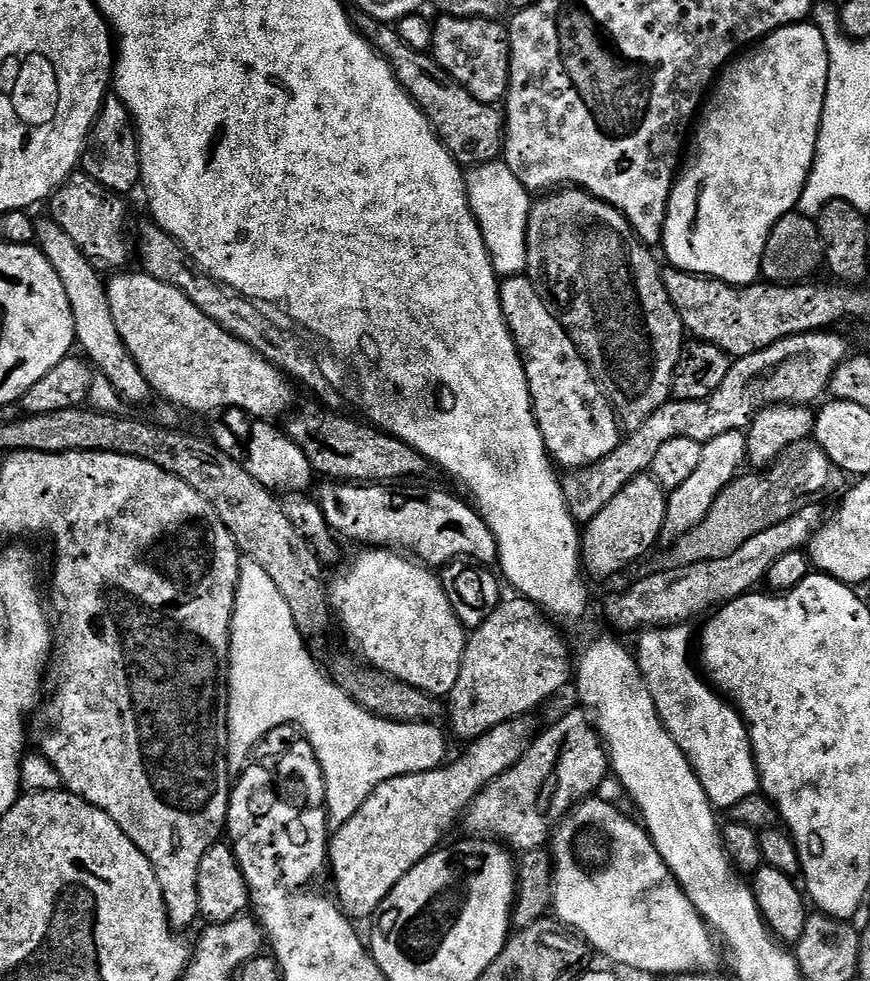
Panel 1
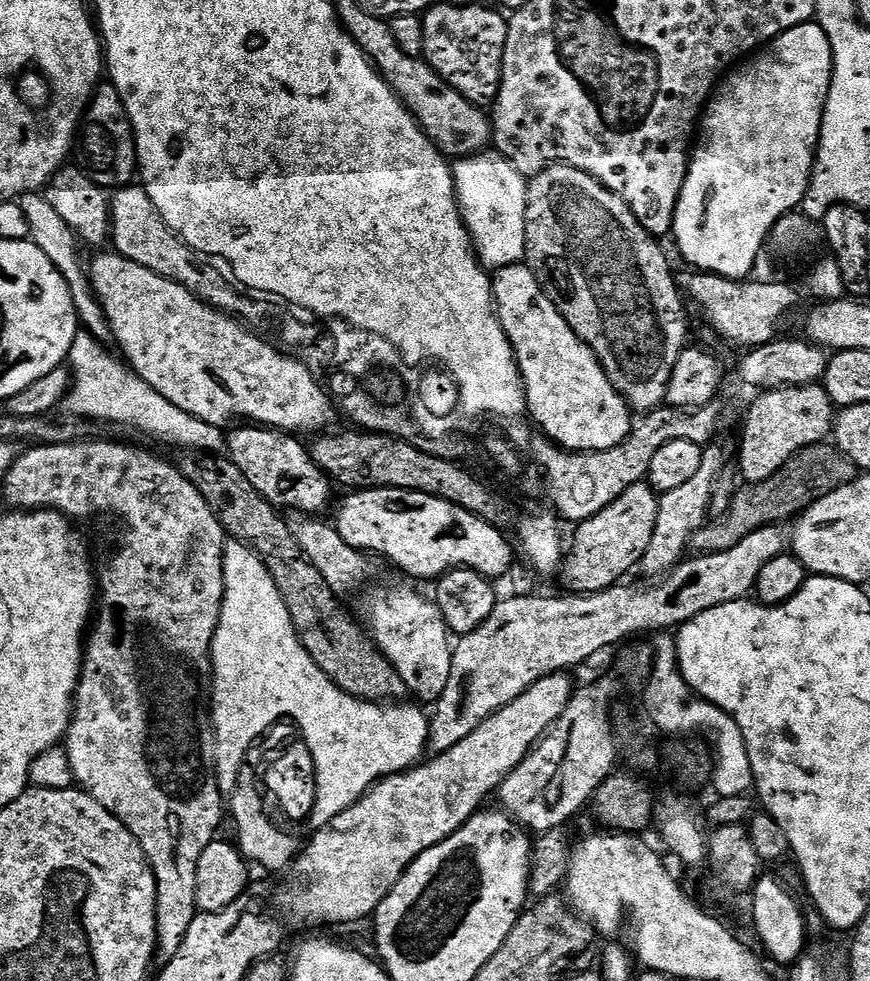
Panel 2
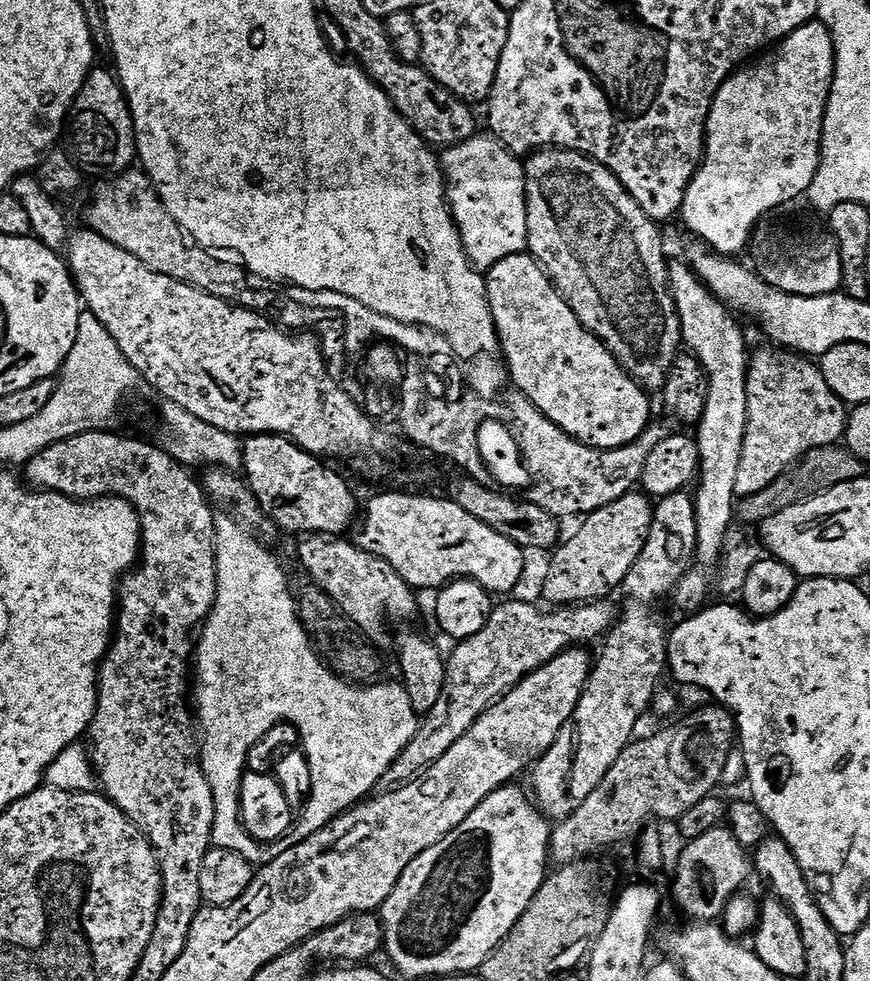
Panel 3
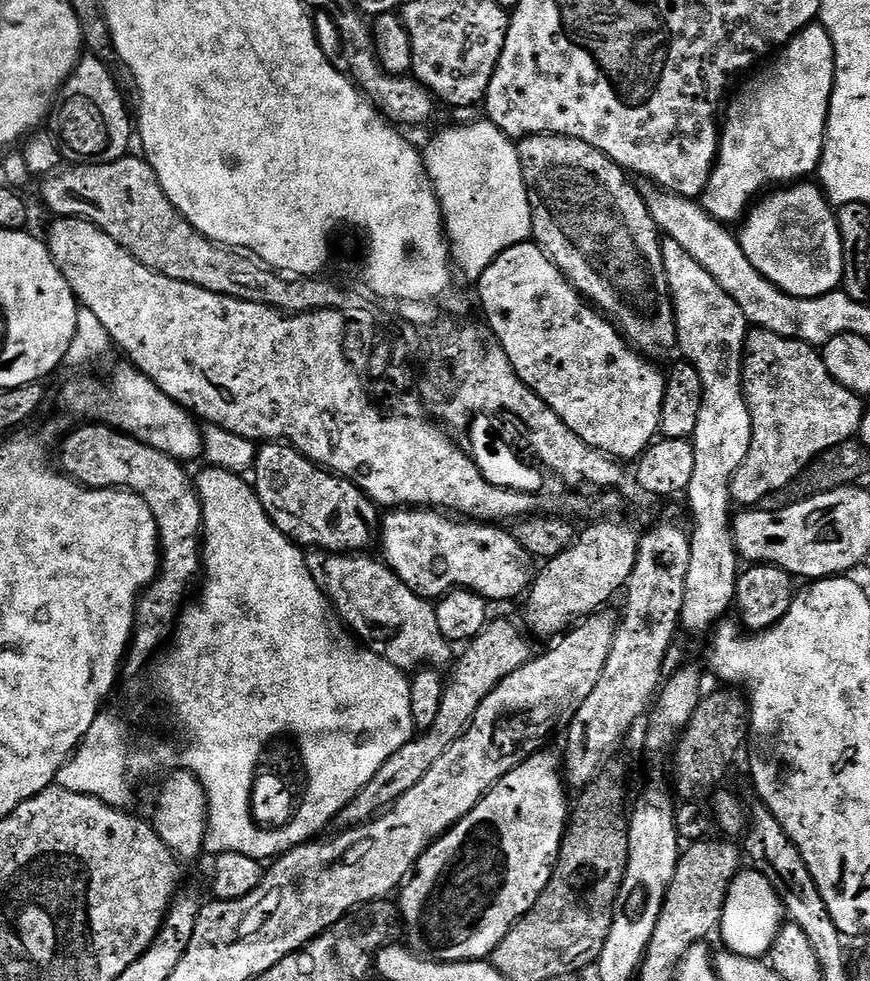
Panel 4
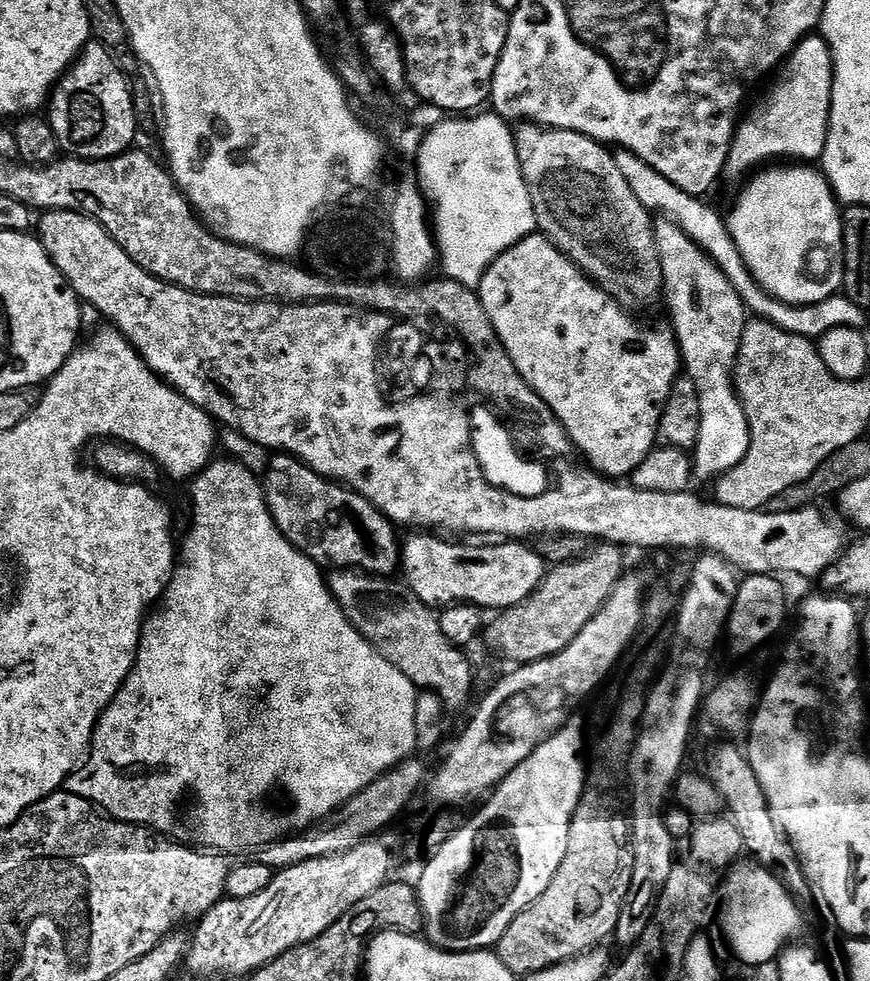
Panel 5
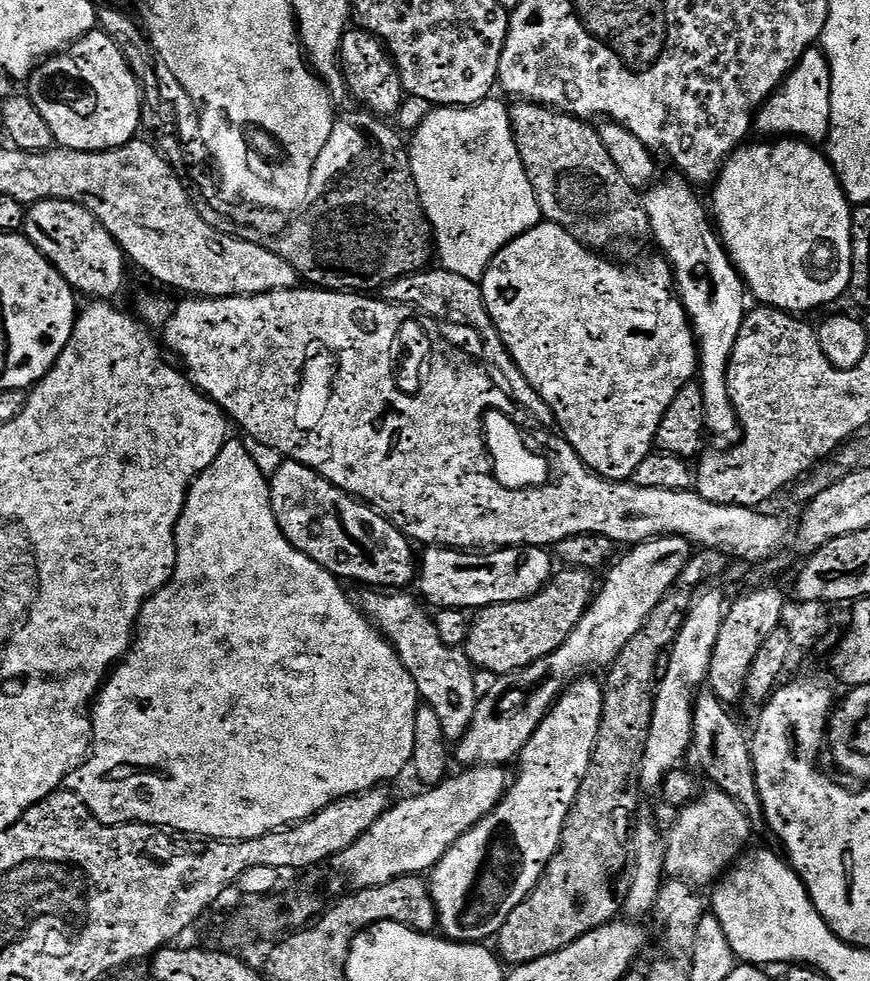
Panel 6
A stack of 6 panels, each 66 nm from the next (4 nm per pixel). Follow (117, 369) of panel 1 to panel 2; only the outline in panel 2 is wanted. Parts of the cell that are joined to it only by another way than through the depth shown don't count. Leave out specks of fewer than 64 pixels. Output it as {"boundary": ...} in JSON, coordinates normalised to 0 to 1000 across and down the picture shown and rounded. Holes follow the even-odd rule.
{"boundary":[[[45,195],[29,196],[26,200],[22,201],[21,207],[33,227],[32,244],[39,251],[44,251],[44,255],[48,255],[48,259],[53,259],[53,263],[57,263],[57,267],[62,267],[67,279],[71,279],[71,283],[76,283],[76,287],[80,292],[80,304],[85,304],[85,316],[91,329],[111,347],[128,348],[129,337],[122,320],[113,308],[110,298],[106,295],[106,283],[99,272],[99,265],[92,262],[91,255],[93,256],[93,254],[90,252],[85,234],[80,234],[80,230],[76,230],[75,224],[62,215],[62,210],[57,210],[54,199],[47,198]]]}

